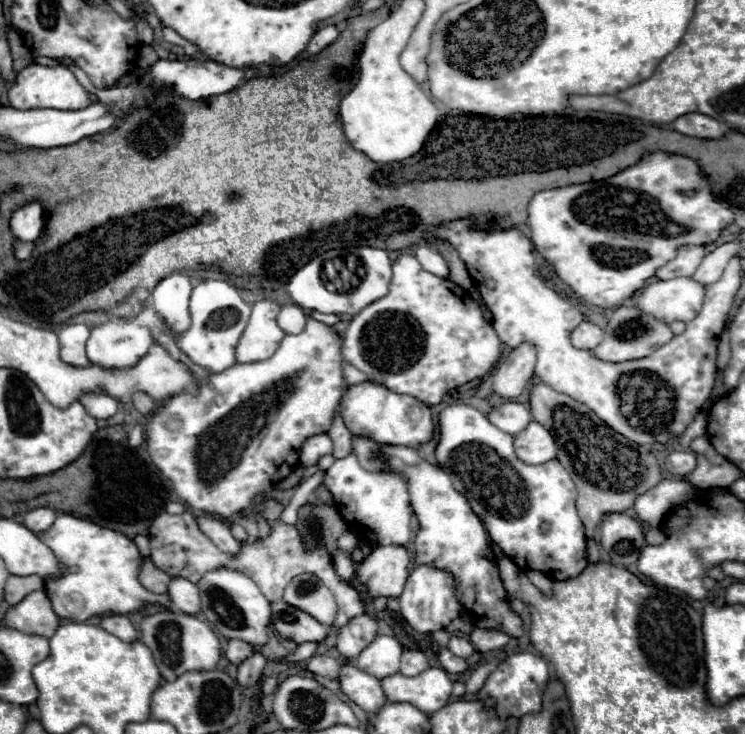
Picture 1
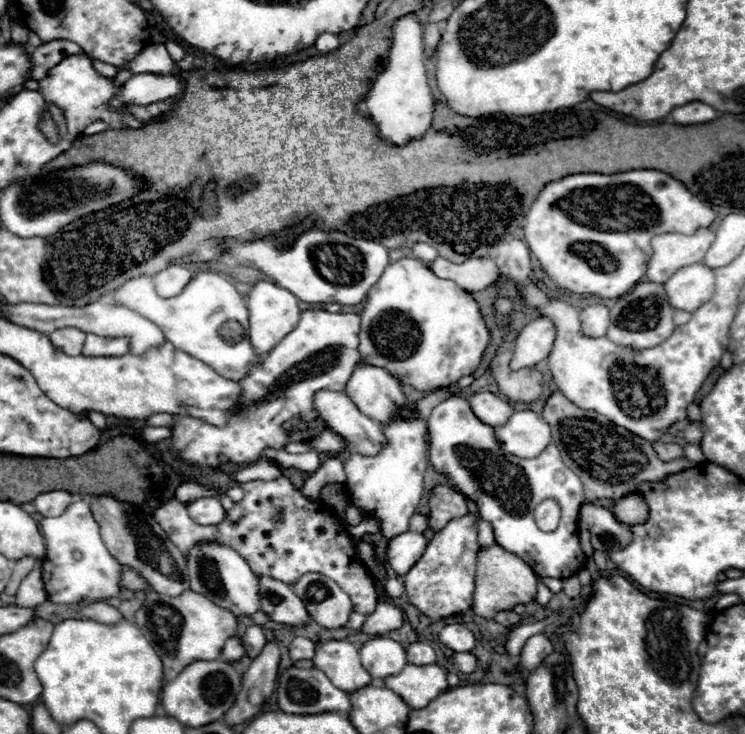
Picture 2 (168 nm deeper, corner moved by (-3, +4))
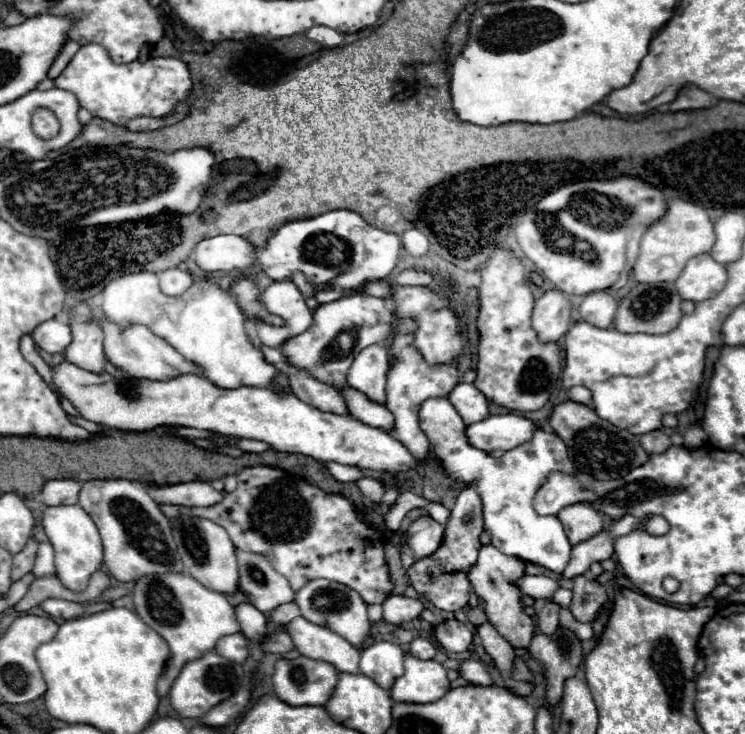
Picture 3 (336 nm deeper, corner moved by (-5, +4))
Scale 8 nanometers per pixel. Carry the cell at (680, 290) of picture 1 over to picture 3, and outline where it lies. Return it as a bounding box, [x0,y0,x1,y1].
[674,254,726,302]

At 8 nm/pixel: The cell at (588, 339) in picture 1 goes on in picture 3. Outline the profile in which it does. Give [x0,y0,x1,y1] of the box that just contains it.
[578,292,618,328]

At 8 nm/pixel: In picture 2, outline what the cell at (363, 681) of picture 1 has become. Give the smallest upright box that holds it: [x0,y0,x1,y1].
[312,640,372,694]

